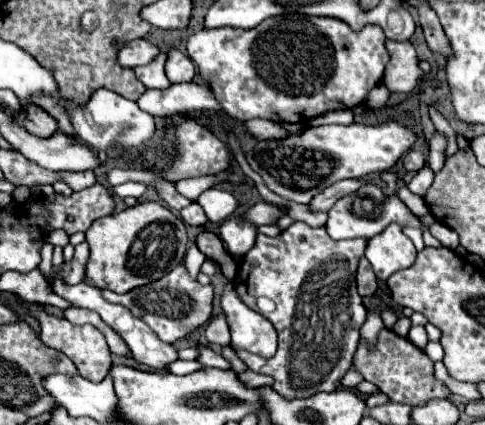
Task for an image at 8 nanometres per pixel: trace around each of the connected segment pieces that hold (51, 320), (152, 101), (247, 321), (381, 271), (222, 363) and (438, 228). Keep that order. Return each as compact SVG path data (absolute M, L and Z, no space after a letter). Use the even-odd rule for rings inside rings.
M26 304L26 306L30 306L30 312L38 318L40 338L48 348L58 348L60 352L64 352L76 364L80 376L84 376L92 382L104 380L104 376L108 374L108 370L112 366L112 360L110 360L110 350L108 350L104 336L94 326L76 326L76 324L64 320L64 318L54 318L54 316L46 314L36 304Z
M196 82L172 84L166 90L146 90L140 96L138 106L144 112L160 118L192 110L222 110L214 98L212 88Z
M228 282L222 292L222 310L232 334L232 346L248 350L262 358L270 358L276 352L276 330L258 312L250 310L236 296L234 284Z
M390 224L384 232L370 238L364 256L380 280L388 280L394 272L410 268L416 260L412 240L402 232L400 224Z
M198 346L198 350L200 350L198 360L200 360L202 364L206 364L206 366L210 366L210 368L220 368L220 370L230 370L230 368L232 368L232 364L230 364L224 356L212 352L210 348L206 348L206 346Z
M434 224L434 226L432 226L432 234L434 234L434 238L438 238L446 248L456 250L458 244L460 244L458 232L452 230L452 228L448 228L448 226L444 226L444 224Z

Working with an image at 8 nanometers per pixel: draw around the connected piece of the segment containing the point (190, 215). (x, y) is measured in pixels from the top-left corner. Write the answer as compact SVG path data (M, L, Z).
M192 202L192 204L186 206L186 208L182 208L182 210L180 210L180 216L182 216L182 220L184 220L186 224L190 224L190 226L204 226L204 224L208 222L204 210L202 210L196 202Z

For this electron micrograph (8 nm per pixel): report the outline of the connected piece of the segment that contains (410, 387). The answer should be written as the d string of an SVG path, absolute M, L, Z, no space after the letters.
M388 328L380 330L380 336L374 348L370 348L364 340L360 340L356 356L352 360L352 368L360 372L364 380L372 382L380 392L384 392L394 402L420 406L432 398L450 396L450 390L434 378L434 362L420 348L416 348L410 340L394 334Z

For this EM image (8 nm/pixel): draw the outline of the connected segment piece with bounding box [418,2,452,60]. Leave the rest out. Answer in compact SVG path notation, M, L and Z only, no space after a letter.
M422 2L418 6L418 14L420 14L420 24L424 30L424 38L426 38L428 48L448 60L448 56L452 56L452 48L448 48L448 38L444 36L444 30L438 22L436 12L430 10L430 6L426 2Z

